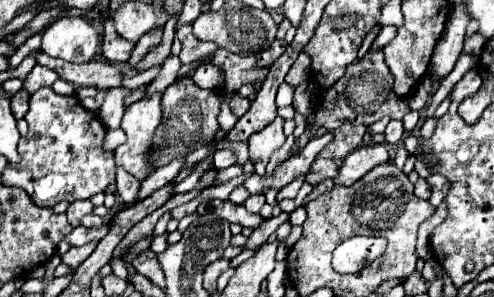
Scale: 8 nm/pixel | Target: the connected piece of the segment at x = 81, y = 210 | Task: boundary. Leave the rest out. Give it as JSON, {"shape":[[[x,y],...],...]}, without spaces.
{"shape":[[[84,200],[84,202],[74,202],[68,206],[66,210],[66,216],[68,216],[68,222],[70,226],[80,226],[80,220],[88,214],[92,214],[92,202],[90,200]]]}

